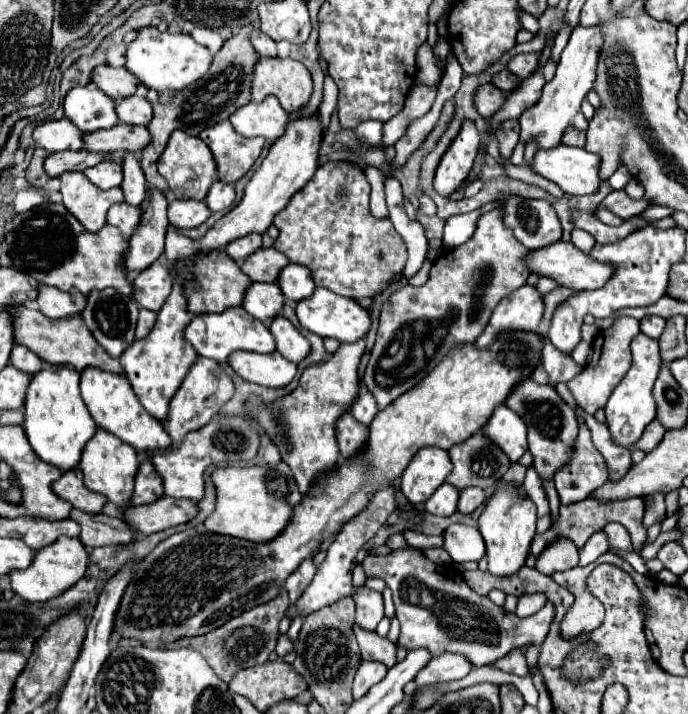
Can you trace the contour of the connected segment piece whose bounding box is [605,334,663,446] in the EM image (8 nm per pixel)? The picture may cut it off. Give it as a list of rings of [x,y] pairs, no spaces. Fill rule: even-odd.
[[[639,334],[631,342],[631,352],[633,352],[633,366],[629,368],[629,374],[623,378],[623,382],[619,382],[619,386],[613,390],[613,394],[607,402],[607,408],[605,408],[609,432],[611,432],[613,440],[621,446],[633,446],[641,438],[641,434],[645,432],[649,422],[653,422],[653,418],[657,414],[657,404],[651,402],[653,382],[656,381],[661,364],[663,364],[657,340],[653,340],[645,334]]]

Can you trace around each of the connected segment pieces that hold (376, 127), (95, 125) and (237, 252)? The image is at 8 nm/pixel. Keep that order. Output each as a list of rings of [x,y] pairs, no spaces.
[[[361,122],[353,132],[361,144],[367,144],[369,148],[385,148],[383,144],[379,144],[379,138],[383,136],[381,122]]]
[[[77,86],[65,96],[65,118],[75,122],[85,134],[95,130],[113,128],[119,124],[115,112],[115,100],[103,94],[97,86]]]
[[[249,234],[247,238],[239,238],[239,240],[231,242],[231,246],[227,246],[225,252],[235,262],[243,262],[247,256],[251,256],[253,252],[257,252],[259,248],[261,248],[261,236],[259,234]]]

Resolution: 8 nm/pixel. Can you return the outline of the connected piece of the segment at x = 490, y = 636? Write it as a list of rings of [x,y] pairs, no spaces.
[[[415,548],[395,550],[389,556],[367,556],[363,560],[363,572],[367,578],[385,580],[391,588],[397,620],[401,624],[401,646],[407,650],[427,646],[433,656],[443,652],[463,654],[473,666],[491,664],[517,648],[525,652],[529,644],[541,646],[553,618],[553,606],[549,602],[529,618],[507,614],[501,606],[489,602],[489,598],[475,594],[455,568],[439,566]]]

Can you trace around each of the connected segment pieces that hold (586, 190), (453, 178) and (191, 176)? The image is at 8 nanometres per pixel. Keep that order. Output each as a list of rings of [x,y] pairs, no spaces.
[[[557,146],[551,150],[537,150],[535,160],[531,164],[531,168],[541,174],[543,178],[555,182],[565,194],[575,194],[575,196],[583,196],[583,194],[595,194],[601,188],[601,176],[599,176],[599,156],[593,152],[587,152],[583,148],[571,148],[571,146]]]
[[[465,120],[459,136],[453,140],[435,172],[433,186],[443,198],[449,198],[469,178],[477,152],[479,132],[471,120]]]
[[[175,130],[175,134],[171,134],[167,148],[163,150],[157,166],[159,166],[159,174],[167,180],[173,198],[177,200],[183,200],[183,198],[205,200],[211,184],[217,180],[215,158],[211,150],[207,150],[207,144],[201,138],[185,134],[183,130]]]

